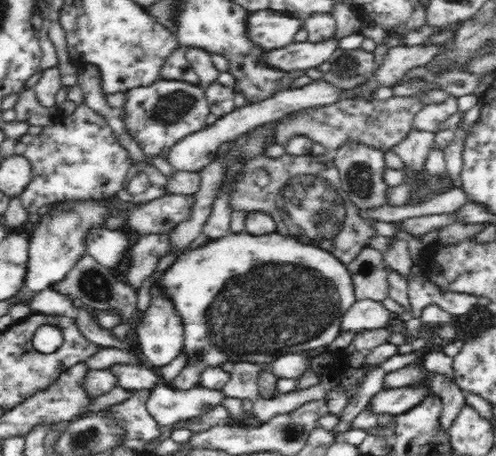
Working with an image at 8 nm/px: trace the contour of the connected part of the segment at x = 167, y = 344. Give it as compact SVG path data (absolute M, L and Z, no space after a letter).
M160 286L152 289L152 304L137 330L139 356L150 366L166 366L181 354L182 328L172 307L162 299Z

